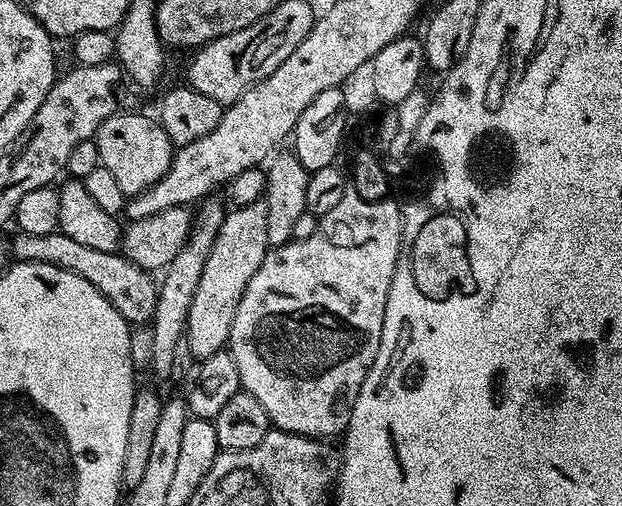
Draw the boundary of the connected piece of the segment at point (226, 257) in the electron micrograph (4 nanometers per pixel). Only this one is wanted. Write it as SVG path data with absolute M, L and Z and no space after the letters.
M265 200L227 212L216 235L216 243L212 243L212 251L208 251L208 263L204 263L196 295L192 295L192 307L188 307L185 335L195 362L204 362L229 346L232 319L236 319L236 307L240 307L244 287L248 287L248 279L256 275L256 267L264 263L270 248Z

